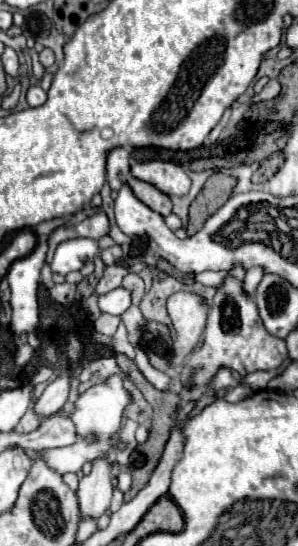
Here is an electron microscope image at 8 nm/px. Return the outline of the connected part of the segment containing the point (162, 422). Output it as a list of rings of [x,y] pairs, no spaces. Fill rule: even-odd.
[[[122,353],[116,355],[116,361],[118,361],[120,369],[122,369],[122,371],[124,371],[124,373],[136,383],[136,387],[144,393],[146,401],[148,401],[150,407],[154,409],[154,415],[152,415],[152,427],[150,427],[150,437],[148,437],[146,443],[138,445],[138,451],[146,457],[146,461],[144,461],[142,467],[134,467],[134,469],[132,469],[132,489],[124,495],[124,501],[130,501],[140,489],[146,487],[146,483],[148,483],[148,479],[150,479],[150,475],[152,475],[152,471],[156,469],[156,465],[158,465],[158,461],[160,461],[160,457],[162,457],[164,445],[166,445],[166,441],[168,441],[168,437],[170,437],[170,431],[172,431],[172,427],[176,425],[176,411],[178,411],[178,405],[180,405],[180,397],[174,395],[172,391],[156,391],[156,389],[144,379],[144,375],[138,371],[136,363],[134,363],[132,359],[128,359],[126,355],[122,355]]]

